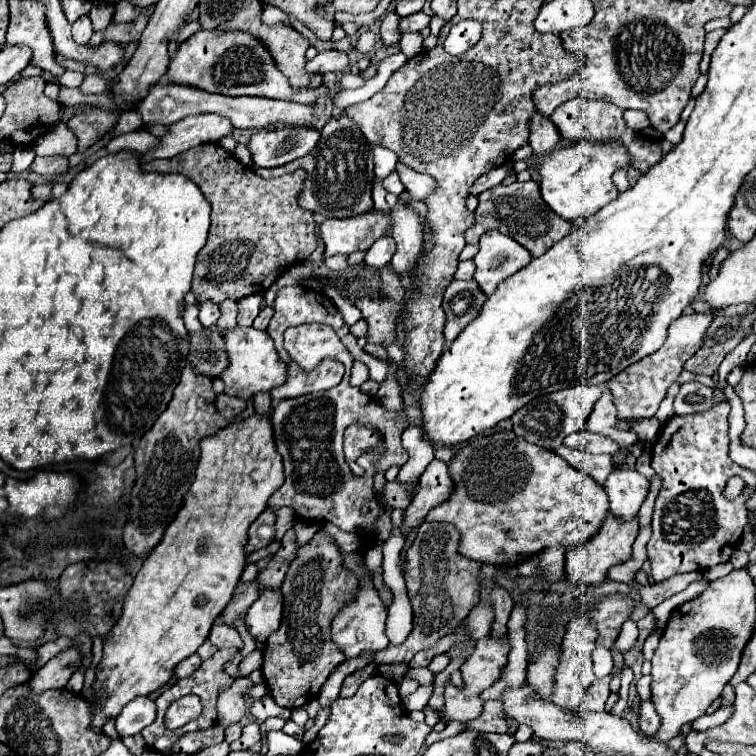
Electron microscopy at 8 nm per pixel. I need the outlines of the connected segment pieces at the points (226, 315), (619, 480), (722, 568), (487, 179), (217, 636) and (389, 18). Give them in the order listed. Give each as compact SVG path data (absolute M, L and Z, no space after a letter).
M223 301L221 305L221 317L217 321L219 329L231 329L237 325L237 301Z
M617 465L611 469L605 481L605 493L609 495L609 511L617 517L633 517L645 495L649 491L649 481L641 473L629 469L627 465Z
M719 563L719 565L715 565L715 567L705 569L705 571L703 571L703 577L705 577L707 581L713 581L713 579L719 579L719 577L731 573L731 571L733 571L733 565L731 565L731 563Z
M512 163L492 169L475 181L470 189L470 194L479 195L483 191L495 187L496 185L500 184L503 179L511 172L514 172Z
M215 623L215 625L211 627L209 641L211 641L217 649L223 649L223 647L237 647L237 649L241 649L241 647L243 647L243 641L241 641L237 629L231 627L231 625L219 625L219 623Z
M395 11L387 13L383 23L381 23L381 39L385 45L395 45L401 39L401 31L399 31L399 17Z

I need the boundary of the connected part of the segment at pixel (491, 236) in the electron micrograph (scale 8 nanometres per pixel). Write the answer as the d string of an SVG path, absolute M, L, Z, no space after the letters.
M499 231L485 233L479 247L481 249L473 259L477 265L475 281L487 295L491 295L501 281L527 267L533 259L523 245Z

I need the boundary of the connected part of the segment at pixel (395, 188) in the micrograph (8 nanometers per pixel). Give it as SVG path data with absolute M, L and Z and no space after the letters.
M393 171L389 177L385 177L383 179L383 185L385 185L385 189L389 191L389 193L395 193L395 195L399 195L405 187L401 185L401 179L399 179L399 175Z

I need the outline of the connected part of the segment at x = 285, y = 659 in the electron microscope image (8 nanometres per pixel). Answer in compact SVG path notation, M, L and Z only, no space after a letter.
M325 531L315 533L307 545L297 549L297 557L291 561L281 585L281 625L269 635L263 649L265 661L261 673L277 705L299 709L317 699L317 693L325 685L327 677L345 661L345 655L333 645L329 629L331 619L343 605L351 601L355 589L357 581L353 573L343 567L341 553Z

